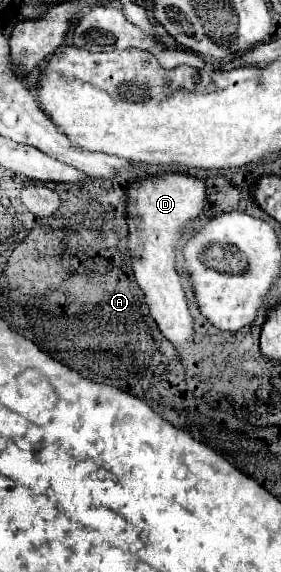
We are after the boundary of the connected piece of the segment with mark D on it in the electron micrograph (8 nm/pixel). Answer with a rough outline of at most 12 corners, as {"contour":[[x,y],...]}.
{"contour":[[186,173],[126,189],[128,255],[172,345],[194,333],[176,273],[182,225],[204,209]]}

